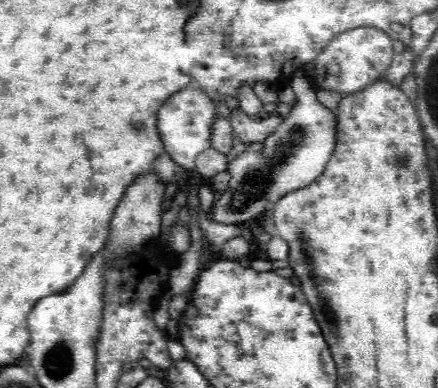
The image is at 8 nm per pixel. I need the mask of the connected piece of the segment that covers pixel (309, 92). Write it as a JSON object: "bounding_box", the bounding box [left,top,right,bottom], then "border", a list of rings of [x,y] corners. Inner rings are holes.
{"bounding_box":[208,65,338,224],"border":[[[299,65],[288,84],[295,92],[296,104],[277,130],[264,140],[262,152],[247,149],[228,163],[228,189],[216,195],[208,216],[215,223],[243,224],[246,220],[266,215],[282,196],[310,186],[332,157],[338,125],[335,110],[318,101],[316,87],[303,65]]]}

